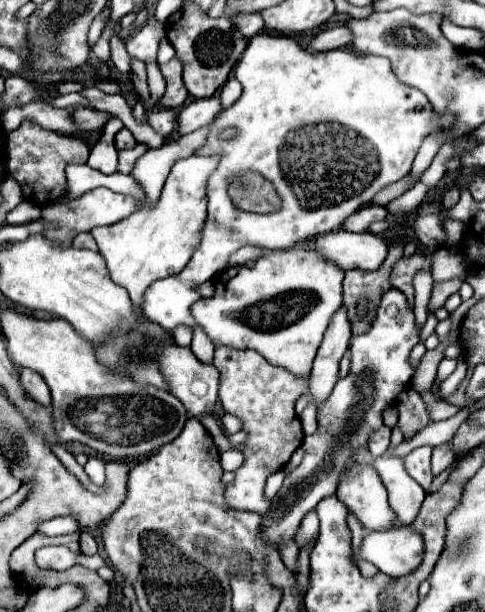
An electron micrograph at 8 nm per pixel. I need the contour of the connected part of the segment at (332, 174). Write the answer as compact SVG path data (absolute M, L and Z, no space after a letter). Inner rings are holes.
M257 34L257 36L253 36L253 38L249 40L249 46L245 48L241 60L237 62L233 74L235 74L235 78L243 84L243 94L241 94L239 102L235 102L235 106L231 106L231 110L223 112L223 114L215 120L215 124L213 124L213 128L211 128L211 134L209 134L205 146L195 152L195 154L221 154L219 168L217 168L215 174L211 174L211 178L209 178L209 190L207 190L209 208L207 208L207 220L205 220L203 230L201 230L201 242L199 242L199 246L197 246L197 252L193 252L189 264L187 264L179 274L175 274L175 276L171 276L171 278L155 280L155 282L145 290L145 294L143 294L143 306L141 306L141 308L143 308L143 314L145 314L147 318L151 318L153 322L157 322L159 326L163 326L165 330L173 330L173 328L179 326L179 324L191 326L191 328L193 328L191 348L193 348L195 356L197 356L199 360L203 360L203 362L213 362L213 350L215 350L215 346L211 346L211 340L207 338L207 334L203 334L203 330L199 330L199 326L195 326L195 320L191 318L191 304L201 298L201 296L195 292L195 286L197 286L197 284L203 284L203 282L211 280L217 272L225 270L225 268L227 268L227 262L229 262L229 256L231 256L233 252L237 252L239 248L243 248L243 246L261 246L261 248L271 248L271 250L285 250L285 248L291 248L291 246L295 246L295 244L299 244L299 242L313 240L317 234L327 234L327 232L337 232L337 230L341 230L341 228L343 228L343 222L347 220L347 216L351 216L353 212L357 212L357 208L369 204L369 200L371 200L381 188L385 188L387 184L393 184L393 182L397 182L397 180L401 180L403 176L409 174L411 164L413 164L413 160L415 160L415 156L417 156L417 152L419 152L419 148L421 148L421 142L423 142L429 134L433 134L433 132L447 132L447 130L451 130L451 128L455 126L455 116L453 116L453 114L443 114L443 116L435 114L435 110L433 110L431 102L427 100L427 96L425 96L423 92L419 92L417 88L411 88L411 86L407 86L407 84L401 84L401 82L397 80L397 76L393 74L391 64L387 62L387 58L381 58L381 56L363 56L363 54L355 54L355 52L341 50L341 48L339 48L339 50L329 50L327 54L307 54L293 38L287 38L287 36L271 36L271 34ZM223 128L235 128L235 130L237 130L237 136L235 136L233 140L219 140L217 134L219 134ZM245 172L257 172L257 174L261 174L263 178L267 178L267 180L275 186L275 190L277 190L277 194L279 194L279 198L281 198L281 202L283 202L277 212L269 212L269 214L245 212L245 210L237 208L237 206L231 202L231 198L227 196L227 186L229 186L231 178L241 176L241 174L245 174Z

